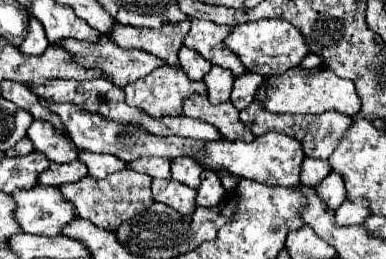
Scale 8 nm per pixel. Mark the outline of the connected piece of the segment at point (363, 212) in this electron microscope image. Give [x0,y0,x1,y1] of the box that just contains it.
[335,200,369,226]

